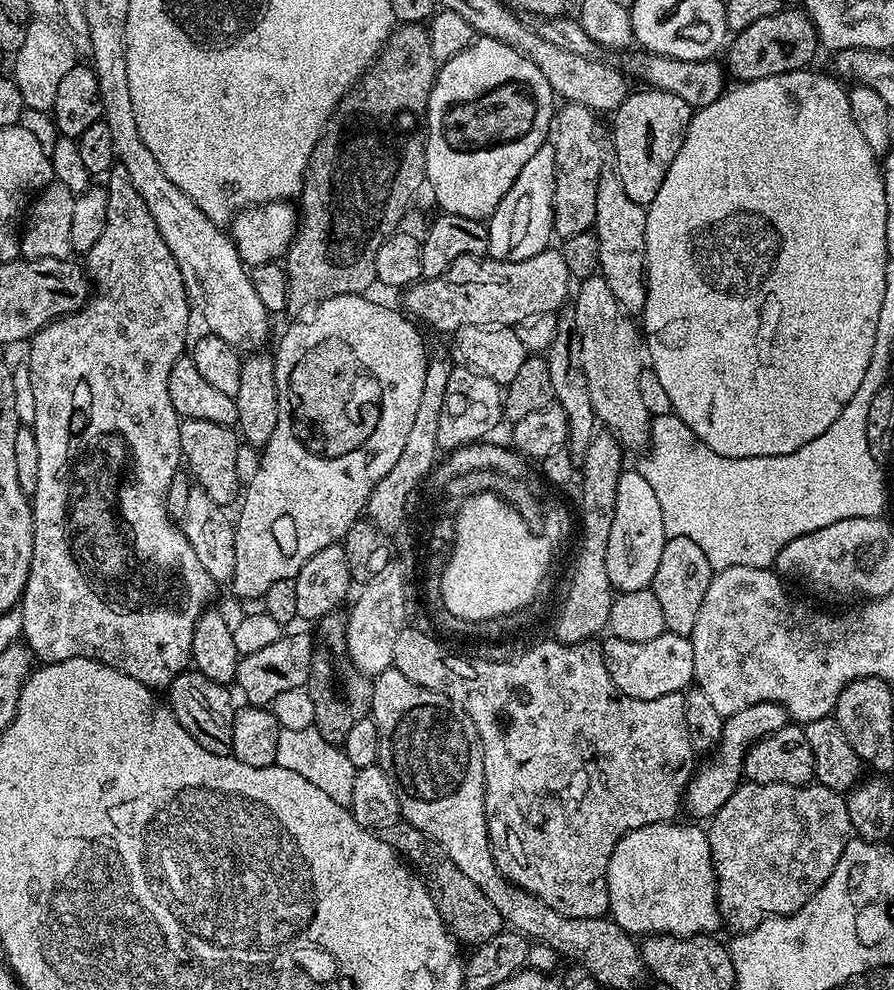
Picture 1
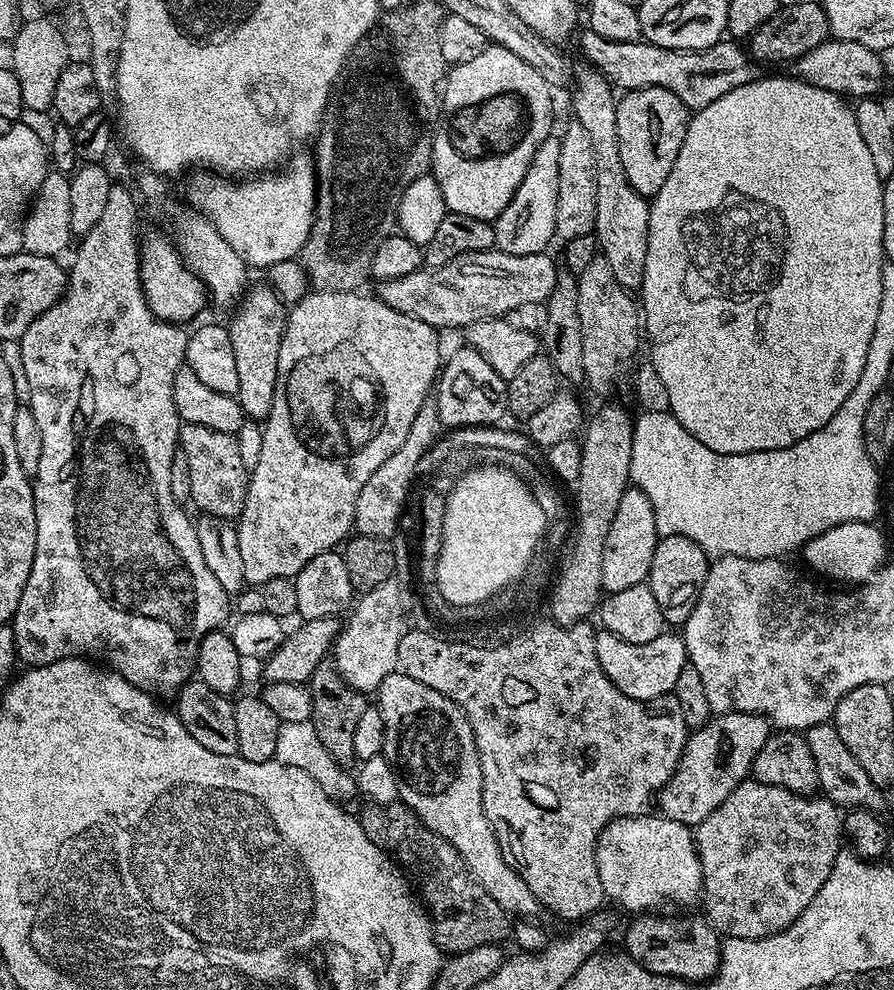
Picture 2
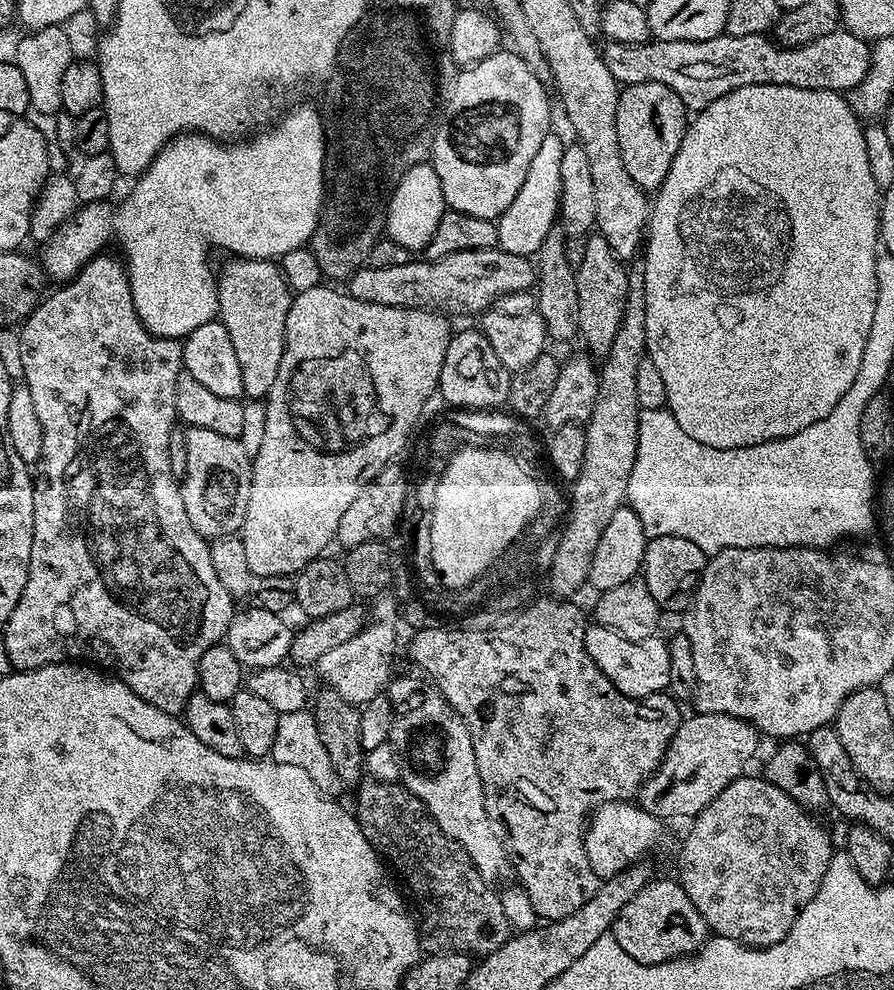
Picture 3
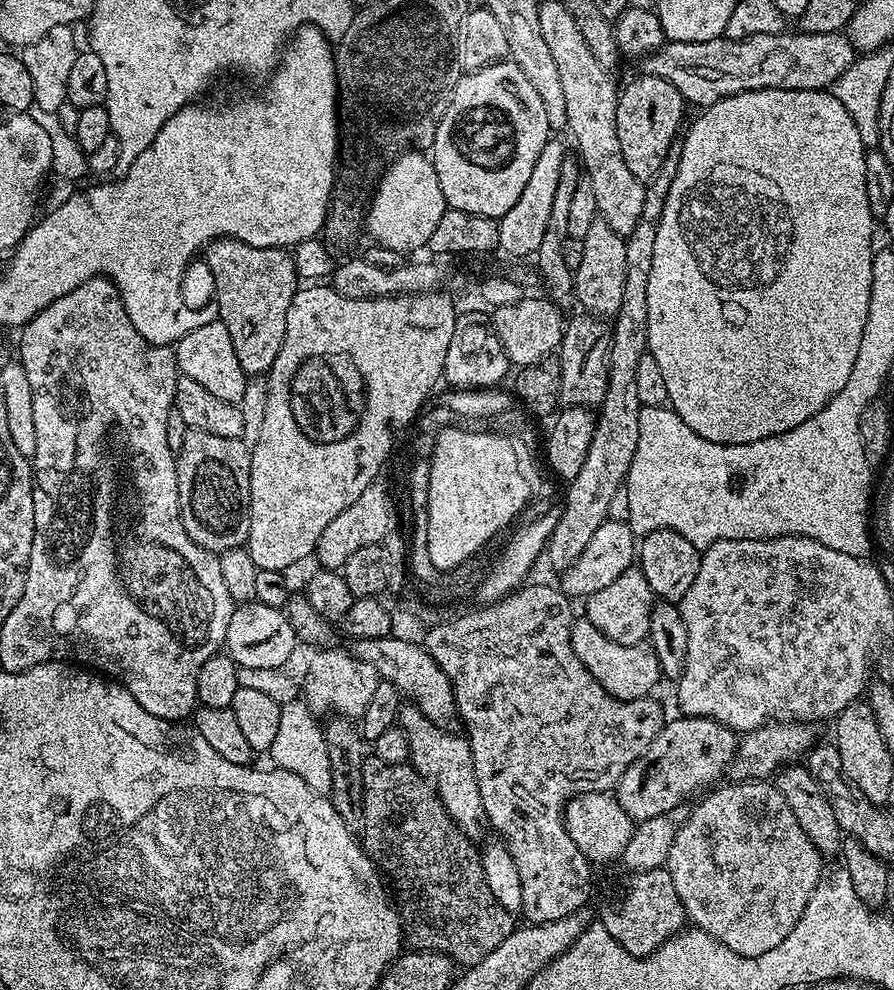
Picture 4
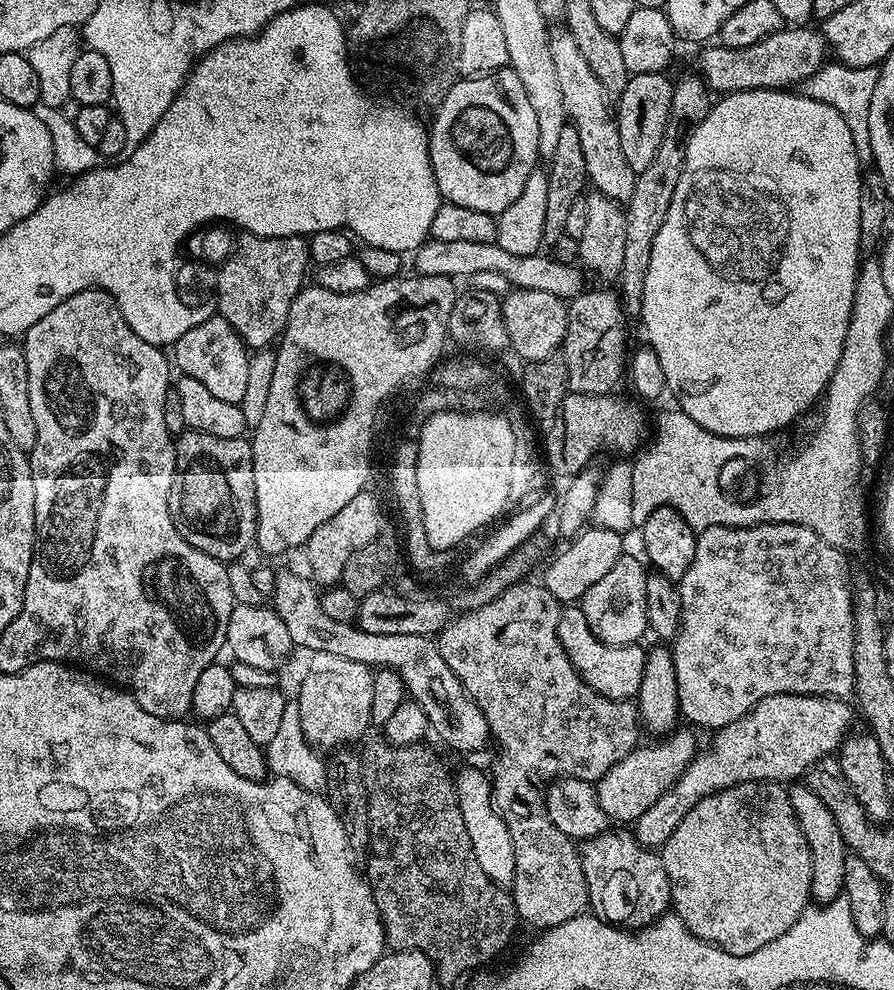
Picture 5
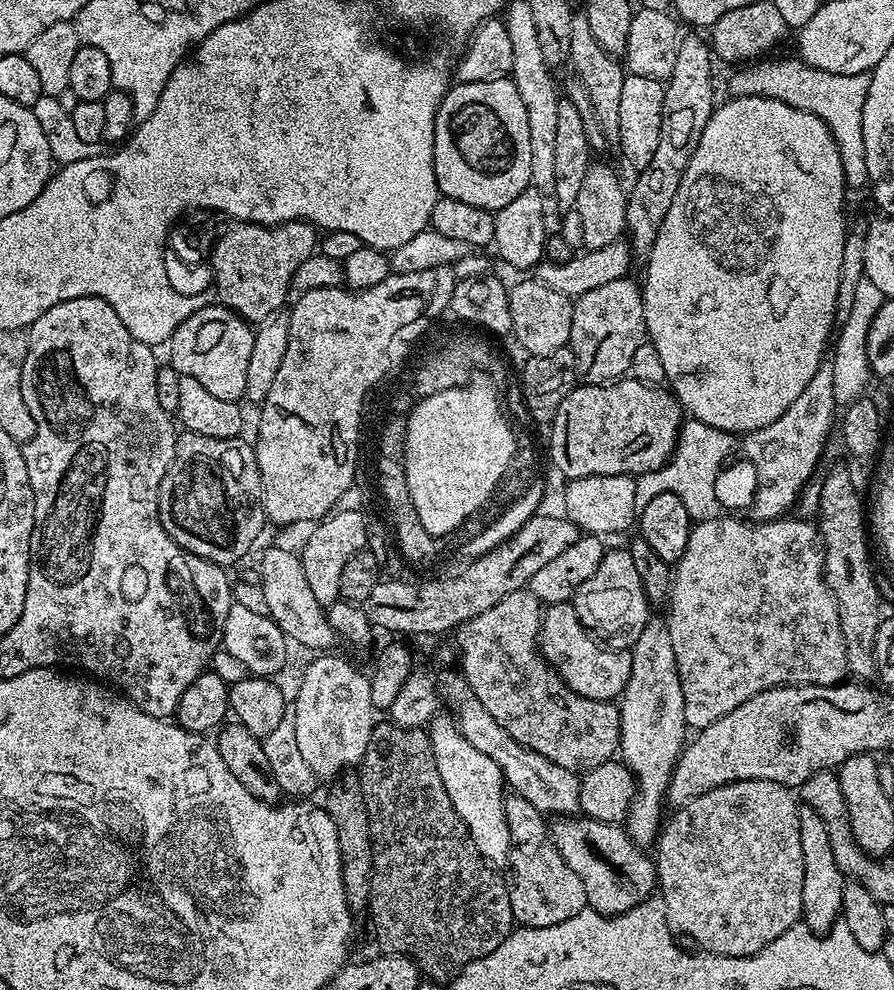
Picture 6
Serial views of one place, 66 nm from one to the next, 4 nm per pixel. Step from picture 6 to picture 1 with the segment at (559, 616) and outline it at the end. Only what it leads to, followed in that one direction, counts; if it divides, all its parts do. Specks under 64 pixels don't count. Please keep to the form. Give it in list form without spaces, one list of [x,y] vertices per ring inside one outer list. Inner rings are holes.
[[[665,630],[658,638],[650,638],[650,642],[626,642],[614,635],[603,641],[606,670],[622,690],[630,698],[662,698],[662,694],[684,692],[694,680],[694,650],[689,637],[679,636]]]

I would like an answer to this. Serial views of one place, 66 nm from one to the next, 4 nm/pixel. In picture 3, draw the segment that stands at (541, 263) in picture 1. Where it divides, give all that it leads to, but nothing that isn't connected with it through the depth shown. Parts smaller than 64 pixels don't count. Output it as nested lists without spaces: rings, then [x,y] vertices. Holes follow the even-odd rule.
[[[497,246],[486,250],[462,250],[437,260],[414,258],[402,266],[368,264],[348,277],[346,291],[358,302],[399,308],[430,308],[433,312],[453,317],[468,316],[471,312],[480,314],[491,309],[501,296],[529,291],[535,285],[537,275],[529,257],[504,252]]]

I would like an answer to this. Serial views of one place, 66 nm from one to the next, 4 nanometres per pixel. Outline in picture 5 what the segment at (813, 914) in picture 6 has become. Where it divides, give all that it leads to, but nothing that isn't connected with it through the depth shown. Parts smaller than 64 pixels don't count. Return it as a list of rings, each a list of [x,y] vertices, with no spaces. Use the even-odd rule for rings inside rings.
[[[796,782],[787,789],[790,798],[790,806],[796,815],[798,826],[802,830],[802,834],[806,838],[806,846],[810,846],[810,862],[812,863],[812,895],[811,899],[816,904],[829,904],[831,900],[841,899],[844,891],[844,879],[846,878],[846,858],[850,855],[842,834],[838,834],[838,826],[834,822],[834,814],[830,810],[830,806],[826,806],[826,802],[822,802],[822,798],[818,798],[818,794],[814,794],[814,790],[808,788],[807,783]]]

